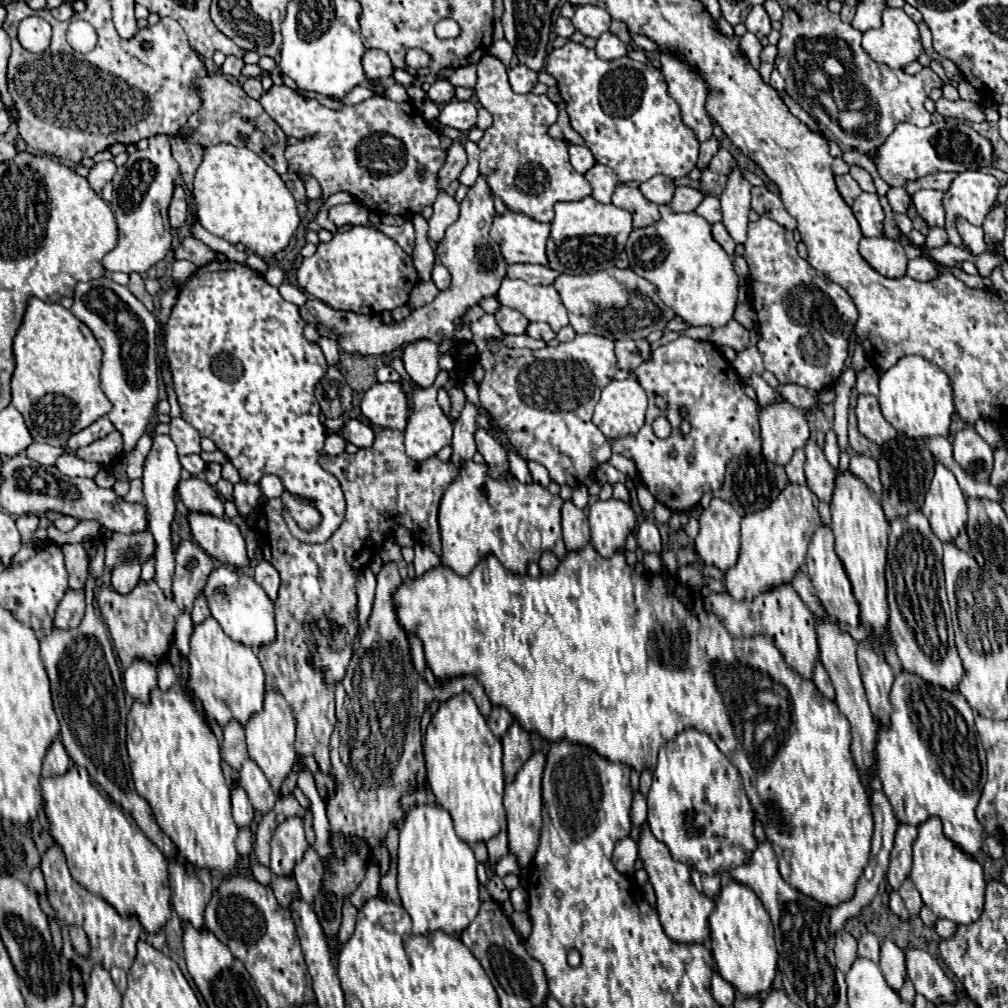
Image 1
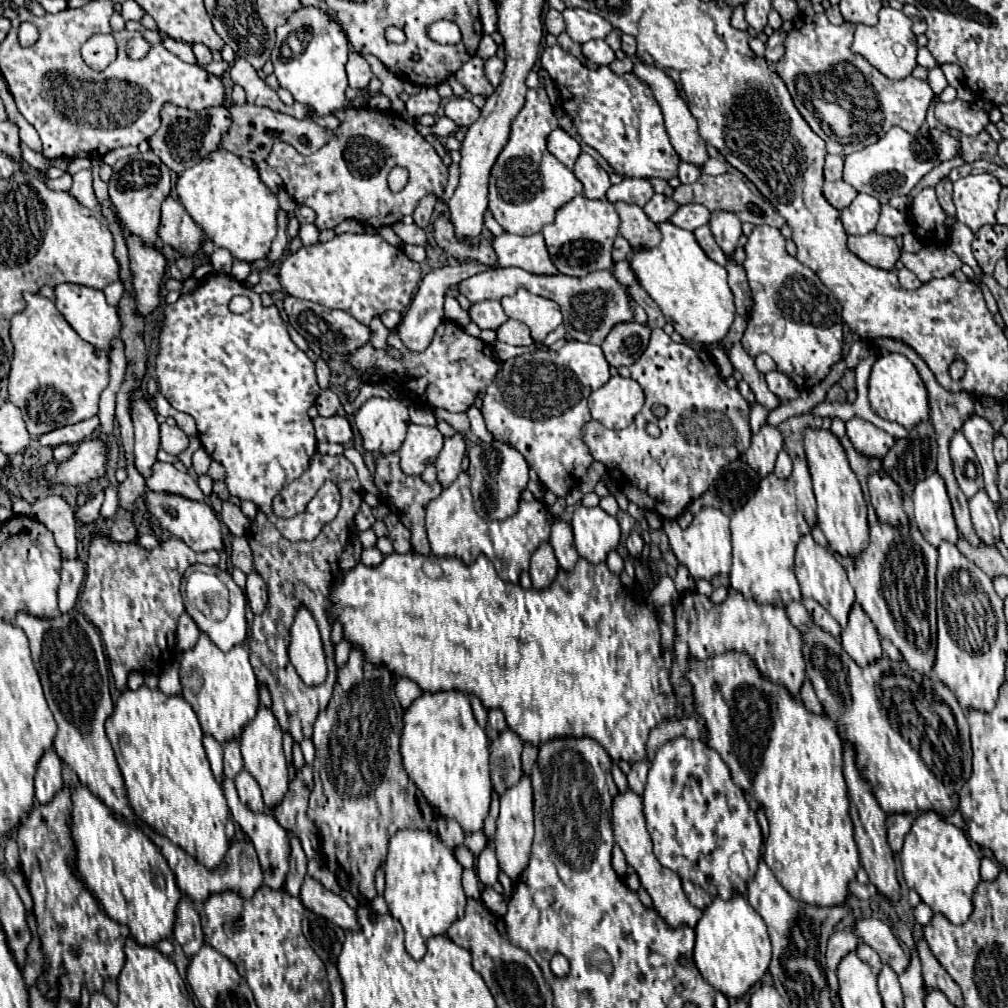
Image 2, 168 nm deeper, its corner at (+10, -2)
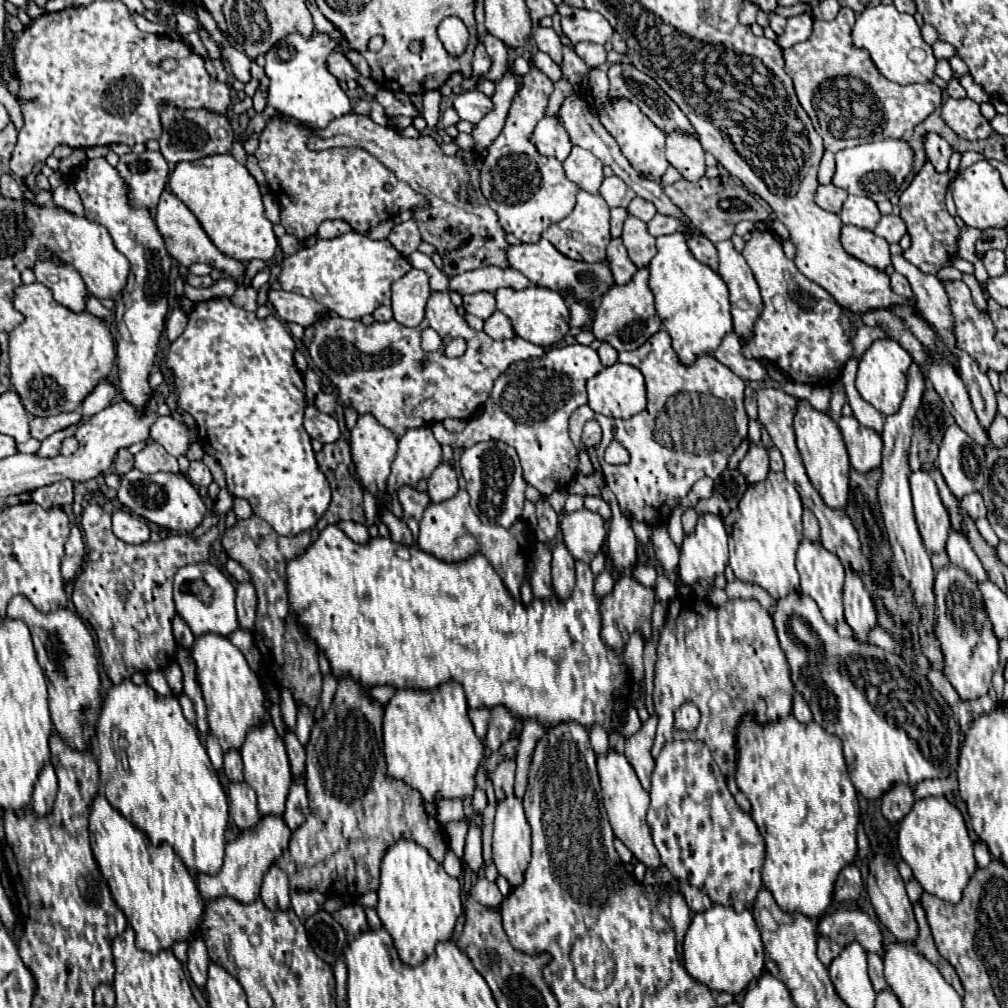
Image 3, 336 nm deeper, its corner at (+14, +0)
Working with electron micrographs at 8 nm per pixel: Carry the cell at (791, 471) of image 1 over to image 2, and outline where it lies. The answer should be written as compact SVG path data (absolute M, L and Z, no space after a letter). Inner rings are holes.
M780 451L778 453L778 461L776 461L776 467L774 467L774 475L778 479L788 479L792 473L792 459L788 457L786 451Z

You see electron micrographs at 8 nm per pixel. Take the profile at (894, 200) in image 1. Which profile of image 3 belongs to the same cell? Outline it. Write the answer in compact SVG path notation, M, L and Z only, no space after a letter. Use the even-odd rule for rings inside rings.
M884 215L878 221L874 233L878 237L884 237L888 243L898 243L906 235L906 225L898 215Z

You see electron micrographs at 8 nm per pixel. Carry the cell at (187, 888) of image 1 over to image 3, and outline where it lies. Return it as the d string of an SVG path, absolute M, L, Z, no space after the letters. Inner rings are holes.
M200 937L192 939L190 941L190 947L188 947L188 971L190 971L190 977L192 981L204 989L204 983L206 983L206 967L208 967L210 959L208 959L208 951L206 951L206 945L202 943Z

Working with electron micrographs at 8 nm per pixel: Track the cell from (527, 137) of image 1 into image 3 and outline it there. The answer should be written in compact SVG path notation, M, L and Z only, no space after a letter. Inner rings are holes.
M532 67L532 71L522 77L522 91L518 91L518 99L514 99L510 107L502 135L494 141L494 147L490 147L480 167L482 195L496 211L502 229L524 243L536 243L546 227L564 219L574 209L578 193L578 185L568 181L562 163L554 157L540 155L530 141L536 123L546 115L550 95L552 81Z

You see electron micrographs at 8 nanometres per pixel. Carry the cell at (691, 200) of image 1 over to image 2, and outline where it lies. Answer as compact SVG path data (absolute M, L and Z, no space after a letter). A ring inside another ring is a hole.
M658 193L644 205L644 213L654 223L662 223L662 221L670 219L676 213L676 209L678 209L678 203L674 203L670 197L658 195Z

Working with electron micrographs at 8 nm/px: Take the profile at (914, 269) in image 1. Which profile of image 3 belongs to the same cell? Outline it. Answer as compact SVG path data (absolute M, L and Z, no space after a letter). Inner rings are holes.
M892 273L890 279L892 279L892 289L894 289L894 293L898 293L898 295L902 295L902 297L912 297L912 287L910 287L910 283L908 283L908 279L906 279L904 275Z

